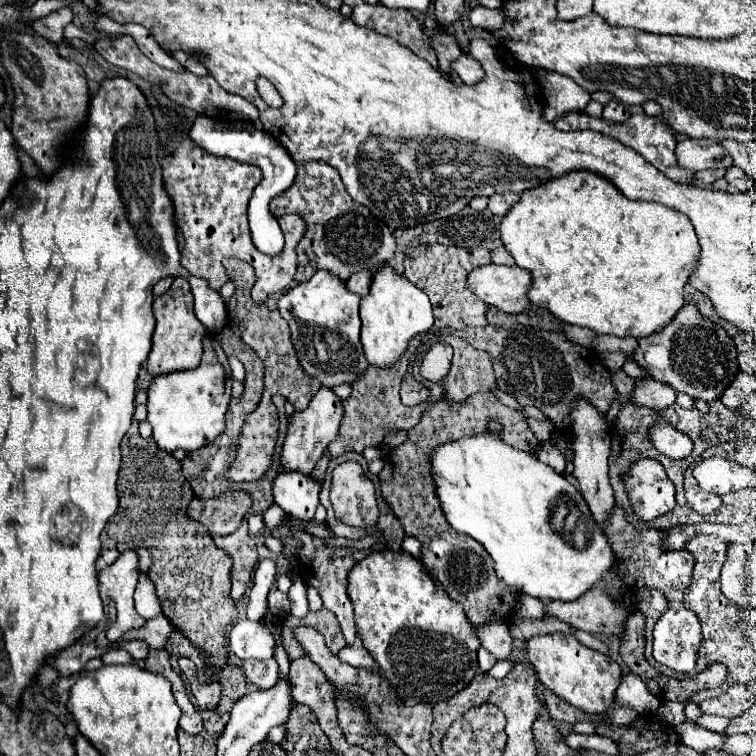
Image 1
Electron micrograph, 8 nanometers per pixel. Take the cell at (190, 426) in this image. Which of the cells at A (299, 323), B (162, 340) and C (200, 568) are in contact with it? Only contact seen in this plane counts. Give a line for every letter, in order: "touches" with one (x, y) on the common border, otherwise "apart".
A: apart
B: touches (186, 369)
C: touches (159, 446)

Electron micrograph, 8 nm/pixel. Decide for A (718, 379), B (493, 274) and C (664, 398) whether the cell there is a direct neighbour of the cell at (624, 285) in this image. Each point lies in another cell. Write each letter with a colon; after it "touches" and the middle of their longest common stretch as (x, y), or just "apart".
A: touches (668, 323)
B: touches (531, 280)
C: apart

